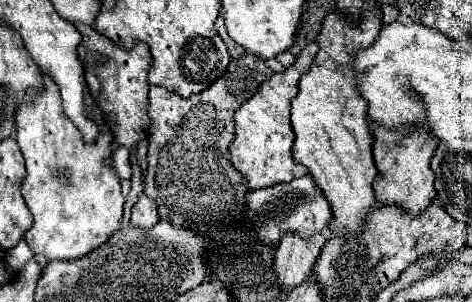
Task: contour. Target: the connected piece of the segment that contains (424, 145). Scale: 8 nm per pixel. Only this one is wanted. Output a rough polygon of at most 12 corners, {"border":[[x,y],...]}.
{"border":[[374,125],[372,189],[412,217],[436,197],[436,139]]}

